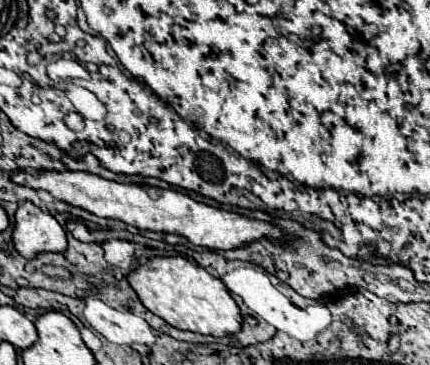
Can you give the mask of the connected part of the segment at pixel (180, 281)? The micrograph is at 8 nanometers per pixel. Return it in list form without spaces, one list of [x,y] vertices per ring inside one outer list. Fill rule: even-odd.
[[[182,256],[150,258],[146,264],[140,264],[130,272],[128,282],[142,304],[156,316],[164,318],[170,326],[210,336],[230,336],[242,328],[240,308],[224,282]]]

